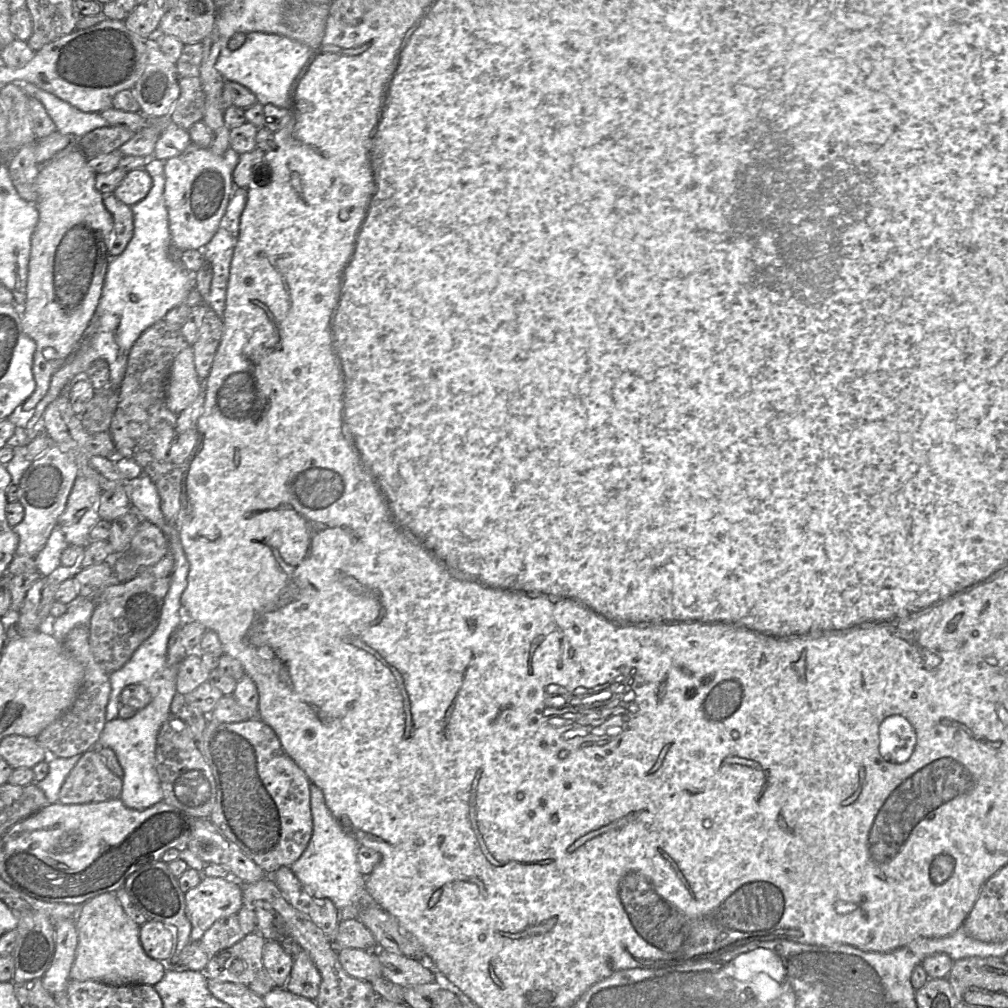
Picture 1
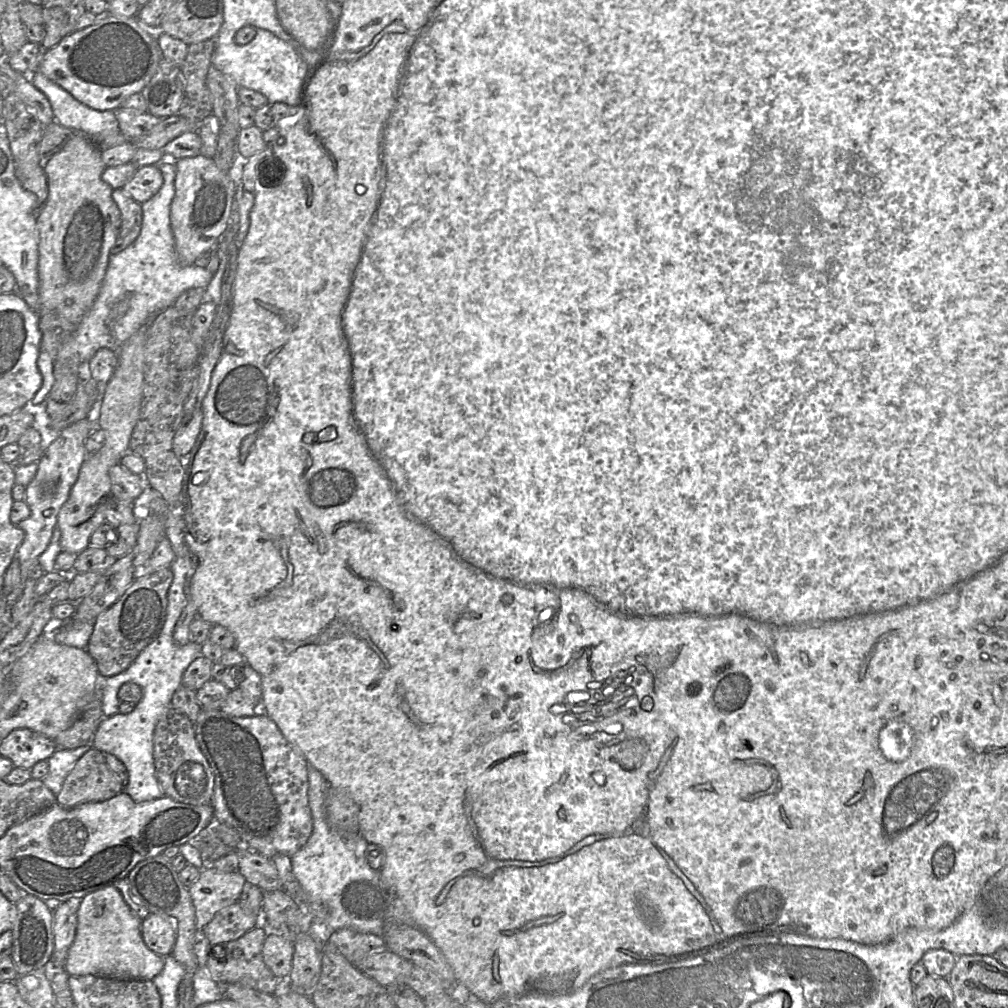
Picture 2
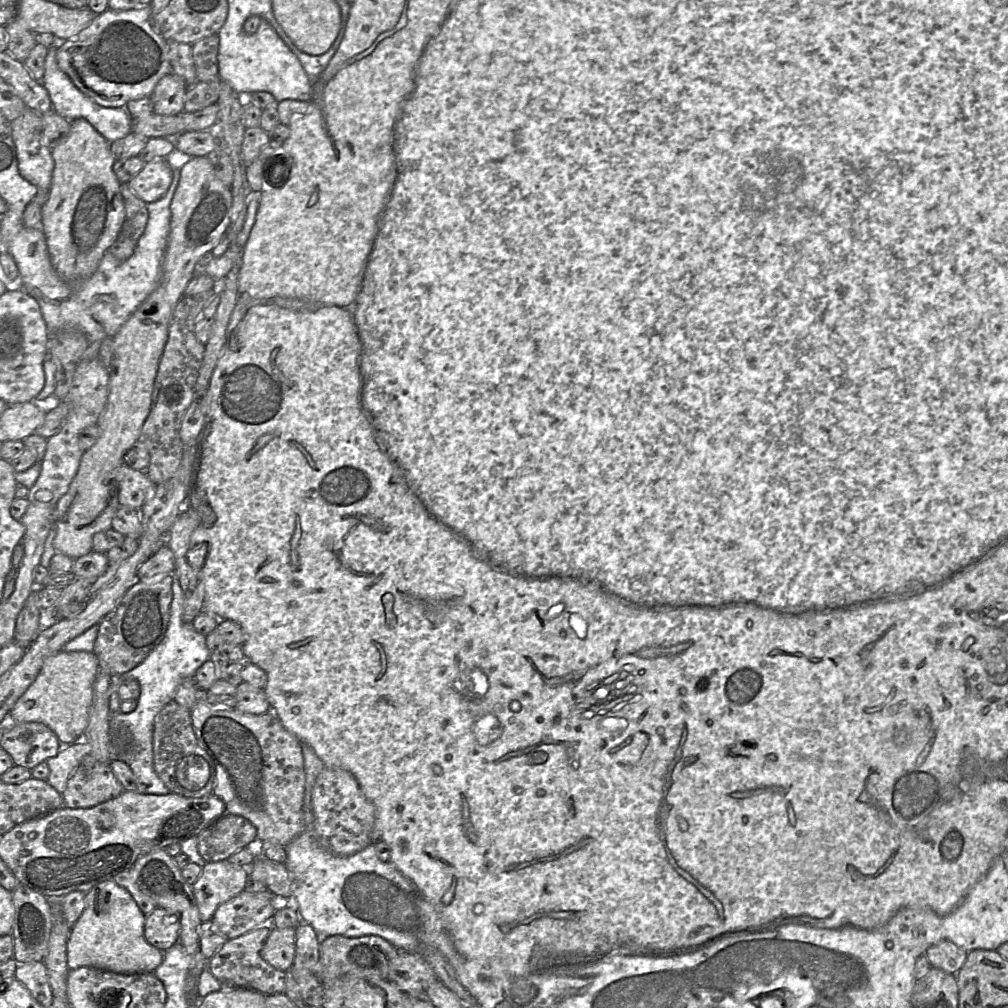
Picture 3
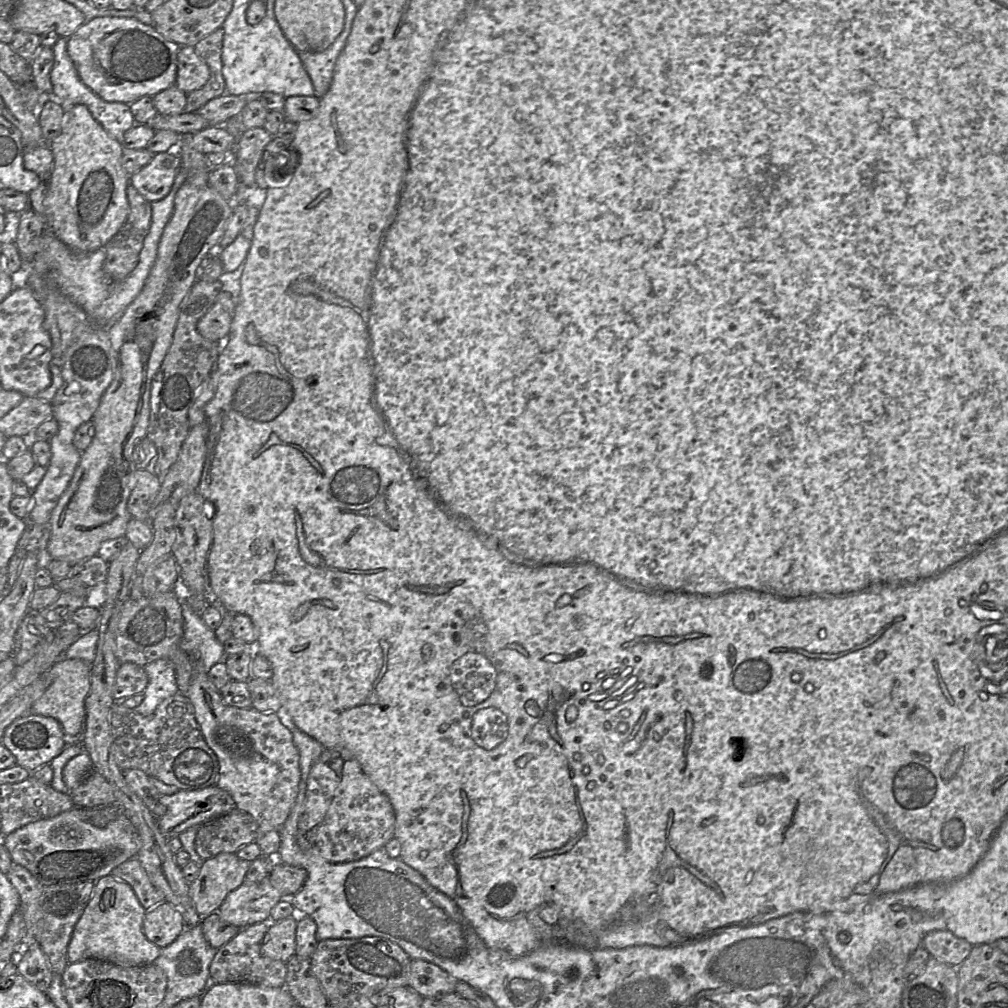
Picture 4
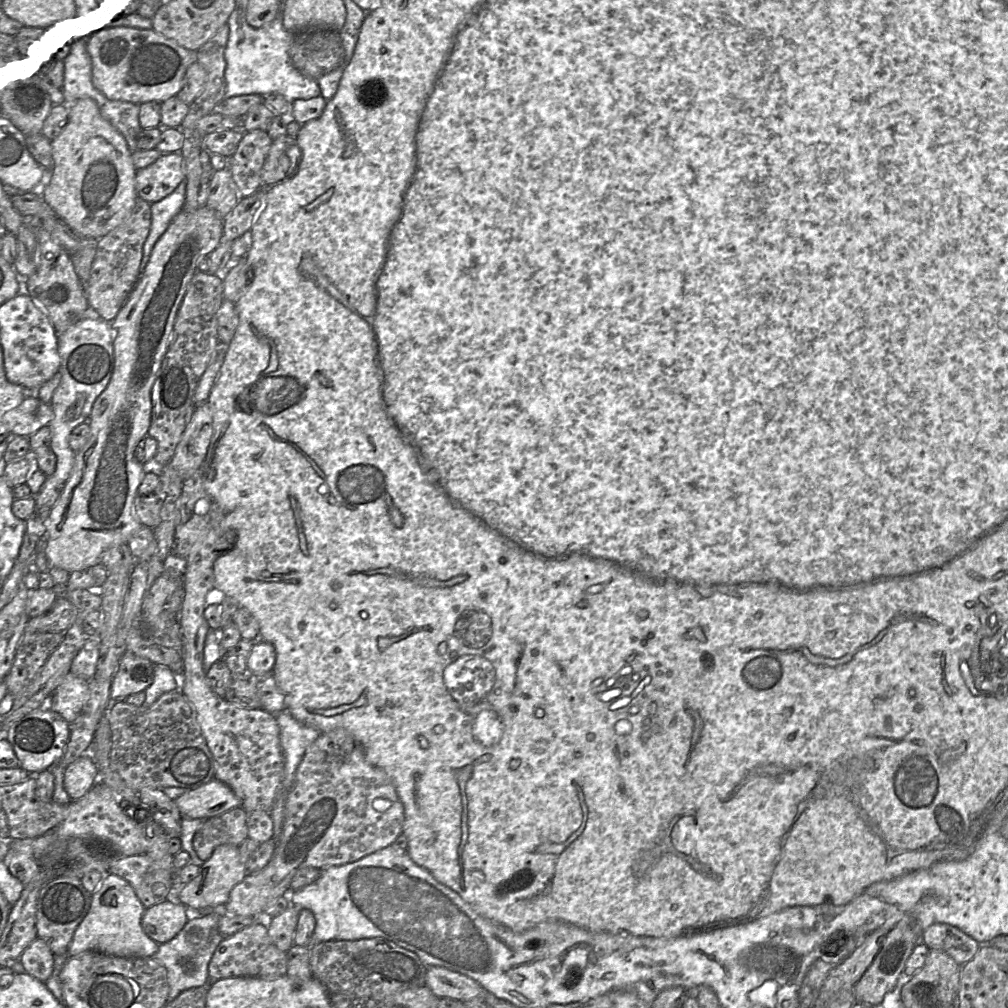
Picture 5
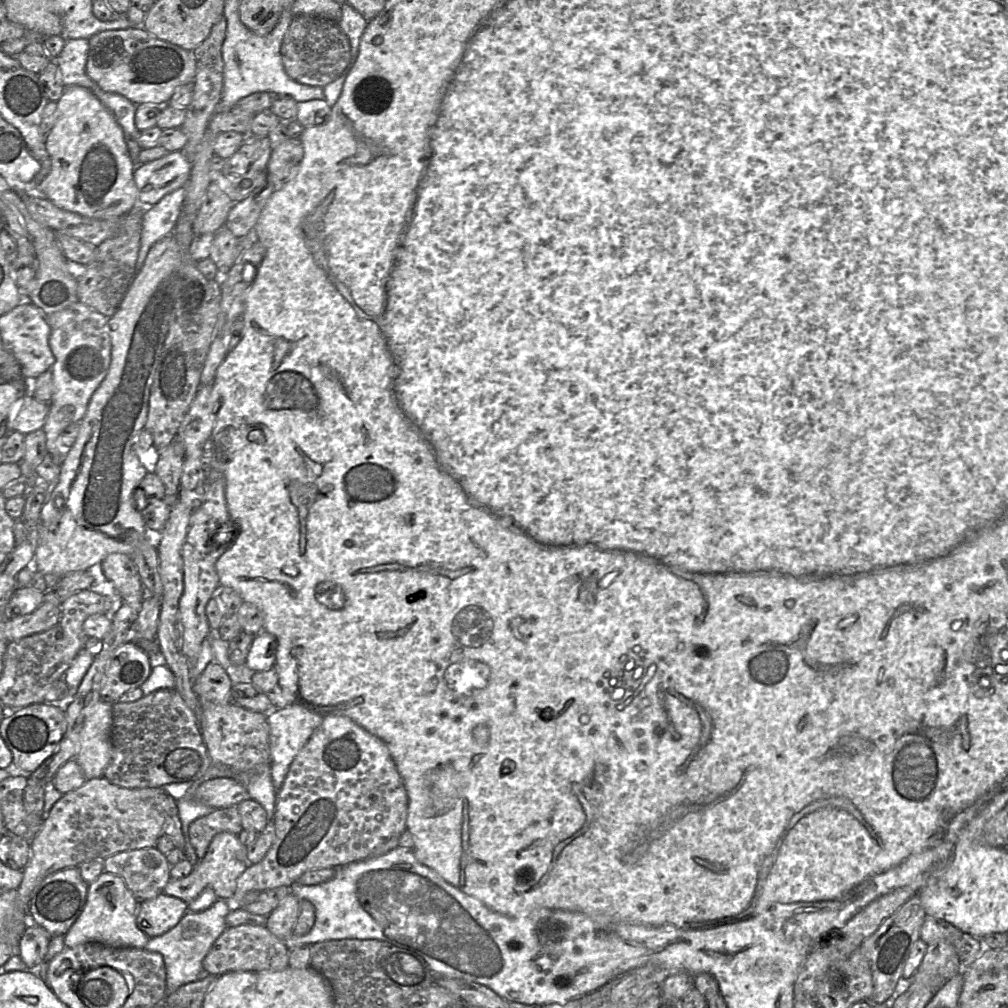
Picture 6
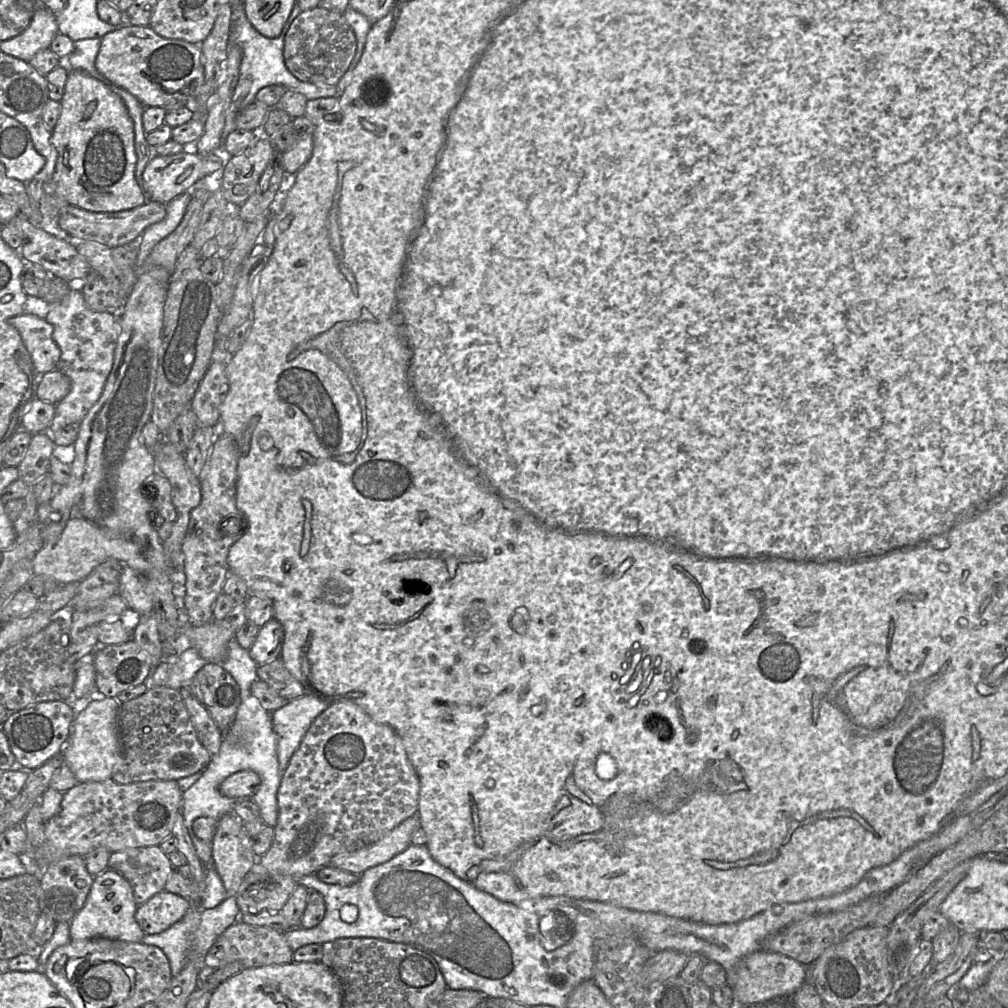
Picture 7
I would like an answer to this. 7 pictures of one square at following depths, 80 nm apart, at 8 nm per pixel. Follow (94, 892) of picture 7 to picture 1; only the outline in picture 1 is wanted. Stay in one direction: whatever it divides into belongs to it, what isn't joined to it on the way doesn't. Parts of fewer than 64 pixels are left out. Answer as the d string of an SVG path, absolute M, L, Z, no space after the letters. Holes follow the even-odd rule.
M112 892L102 893L84 902L75 919L77 948L70 978L94 980L108 985L154 985L164 976L167 965L149 957L139 941L139 928L124 912Z

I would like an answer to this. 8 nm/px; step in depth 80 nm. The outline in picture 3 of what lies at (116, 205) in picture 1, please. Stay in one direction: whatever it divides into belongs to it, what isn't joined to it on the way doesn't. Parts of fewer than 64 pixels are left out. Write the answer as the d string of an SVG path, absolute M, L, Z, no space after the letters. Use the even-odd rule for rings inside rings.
M127 183L120 185L120 192L125 207L125 219L108 252L116 259L124 261L133 254L136 244L145 230L148 210L146 202L137 197Z

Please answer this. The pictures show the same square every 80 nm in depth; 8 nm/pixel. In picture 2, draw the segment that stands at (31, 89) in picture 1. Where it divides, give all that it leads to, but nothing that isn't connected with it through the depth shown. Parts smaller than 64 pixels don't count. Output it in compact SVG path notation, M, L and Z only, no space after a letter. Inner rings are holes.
M40 71L29 77L33 85L46 96L55 121L63 127L90 138L120 131L113 110L99 111L82 104Z

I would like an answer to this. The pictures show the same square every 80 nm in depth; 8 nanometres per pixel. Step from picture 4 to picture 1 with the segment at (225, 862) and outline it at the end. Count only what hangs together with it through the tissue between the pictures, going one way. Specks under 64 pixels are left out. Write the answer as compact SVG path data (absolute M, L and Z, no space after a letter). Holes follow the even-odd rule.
M203 876L200 883L185 893L185 910L191 922L192 941L199 941L212 924L222 918L237 914L242 906L242 883L235 878Z

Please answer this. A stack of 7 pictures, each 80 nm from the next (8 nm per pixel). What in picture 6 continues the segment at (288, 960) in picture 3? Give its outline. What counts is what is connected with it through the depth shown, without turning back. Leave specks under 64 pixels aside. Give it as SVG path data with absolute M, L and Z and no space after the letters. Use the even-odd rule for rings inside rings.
M288 894L267 916L265 927L279 939L286 939L293 933L299 914L300 901Z

